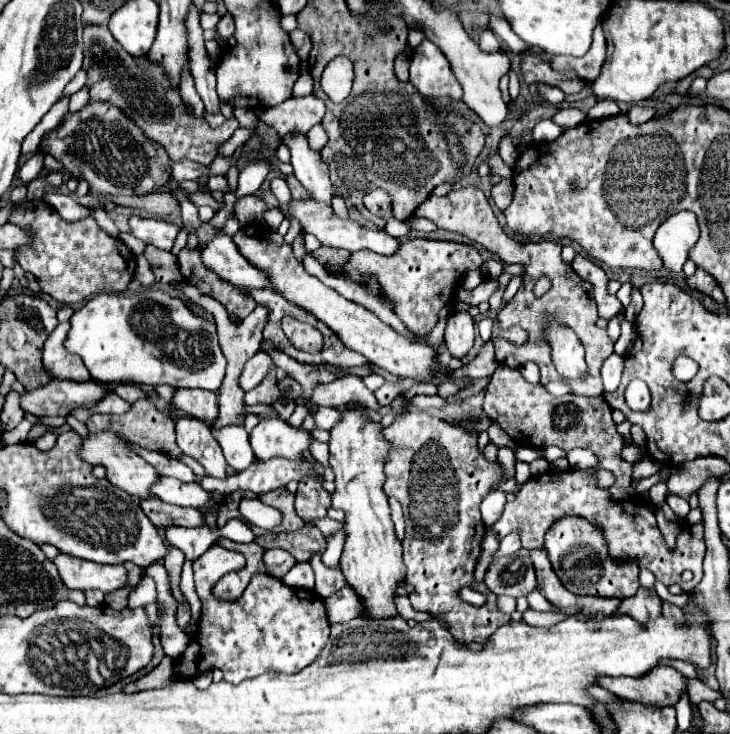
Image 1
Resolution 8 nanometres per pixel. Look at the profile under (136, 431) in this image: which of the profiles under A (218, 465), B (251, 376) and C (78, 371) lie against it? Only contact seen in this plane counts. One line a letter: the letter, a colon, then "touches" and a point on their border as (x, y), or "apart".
A: touches (175, 439)
B: apart
C: apart

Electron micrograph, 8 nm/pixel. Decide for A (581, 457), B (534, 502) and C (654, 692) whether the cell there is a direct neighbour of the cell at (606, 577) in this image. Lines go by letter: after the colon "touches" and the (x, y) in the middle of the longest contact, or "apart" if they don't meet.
A: apart
B: touches (601, 537)
C: apart

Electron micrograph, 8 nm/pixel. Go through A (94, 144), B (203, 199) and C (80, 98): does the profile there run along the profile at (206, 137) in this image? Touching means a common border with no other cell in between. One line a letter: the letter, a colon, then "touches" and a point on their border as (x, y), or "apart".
A: touches (136, 124)
B: apart
C: touches (89, 91)

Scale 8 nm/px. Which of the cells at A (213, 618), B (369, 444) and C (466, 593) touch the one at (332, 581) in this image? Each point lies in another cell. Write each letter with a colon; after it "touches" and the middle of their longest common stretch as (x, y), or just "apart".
A: touches (318, 593)
B: touches (342, 574)
C: apart

